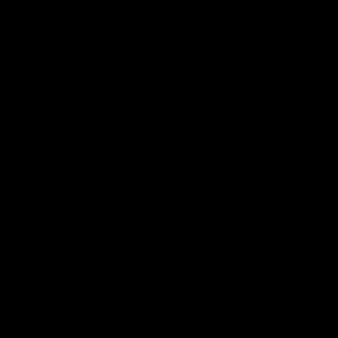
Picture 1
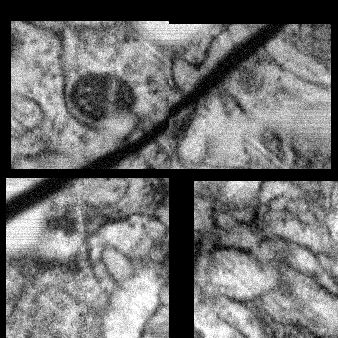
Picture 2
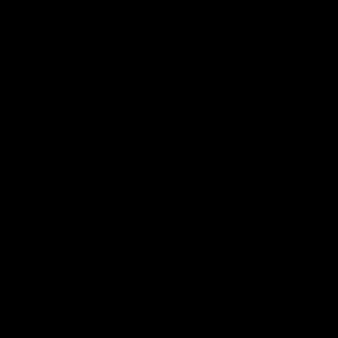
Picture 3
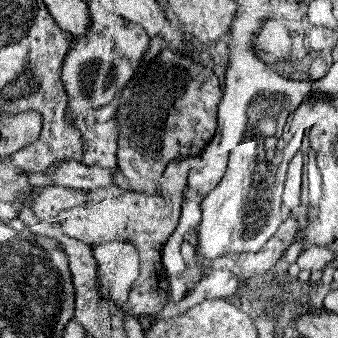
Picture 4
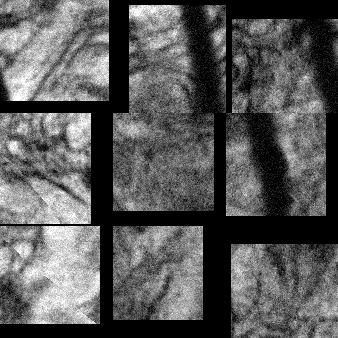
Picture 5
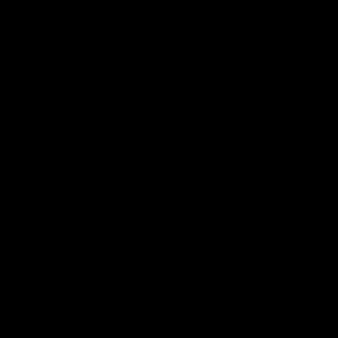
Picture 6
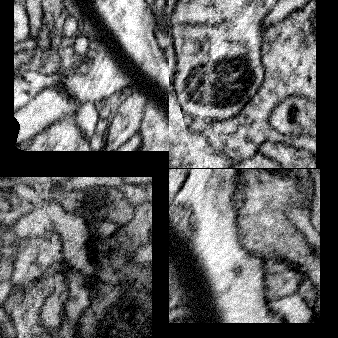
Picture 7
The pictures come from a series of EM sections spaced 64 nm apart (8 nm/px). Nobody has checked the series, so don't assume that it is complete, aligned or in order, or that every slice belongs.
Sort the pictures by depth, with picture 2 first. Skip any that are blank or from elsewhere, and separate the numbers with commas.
2, 5, 7, 4

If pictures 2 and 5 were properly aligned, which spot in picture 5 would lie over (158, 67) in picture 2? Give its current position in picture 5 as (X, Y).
(303, 133)

